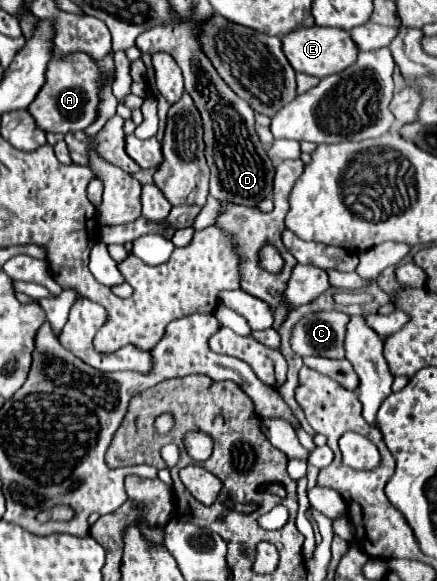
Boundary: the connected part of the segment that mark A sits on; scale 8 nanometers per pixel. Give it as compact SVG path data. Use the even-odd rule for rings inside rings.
M83 51L77 53L57 53L53 57L53 63L49 63L49 79L45 81L45 87L37 93L37 99L29 105L29 113L37 119L37 125L43 131L51 133L75 133L83 131L91 123L97 121L97 107L99 107L99 95L101 95L101 85L103 81L113 81L115 73L103 73L97 67L97 61L89 57ZM75 55L83 55L85 61L85 71L75 73L73 71L73 59Z

